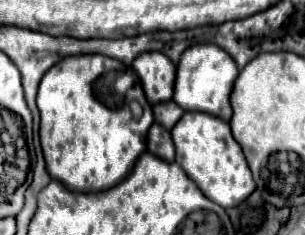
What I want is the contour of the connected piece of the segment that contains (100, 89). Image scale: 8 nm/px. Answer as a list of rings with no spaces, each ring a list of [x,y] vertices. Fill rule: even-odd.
[[[80,54],[80,56],[66,56],[60,60],[48,74],[44,74],[38,90],[38,110],[40,110],[40,142],[42,152],[46,156],[46,170],[48,174],[64,182],[68,190],[72,192],[98,192],[108,190],[122,182],[134,168],[138,156],[146,150],[146,136],[148,128],[152,126],[152,106],[144,98],[144,90],[140,82],[134,82],[132,88],[128,88],[126,94],[118,94],[114,88],[114,82],[118,76],[126,74],[128,66],[124,66],[118,60],[112,60],[104,54]],[[130,100],[138,100],[144,108],[144,116],[136,120],[128,108]]]

